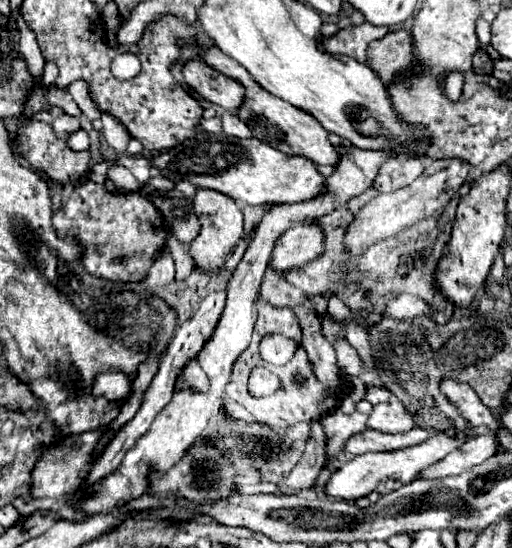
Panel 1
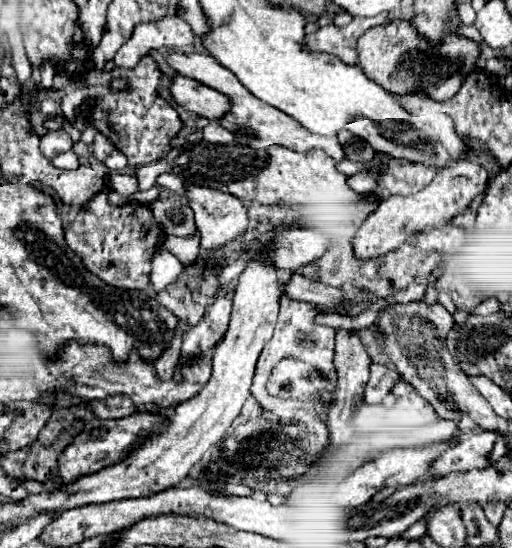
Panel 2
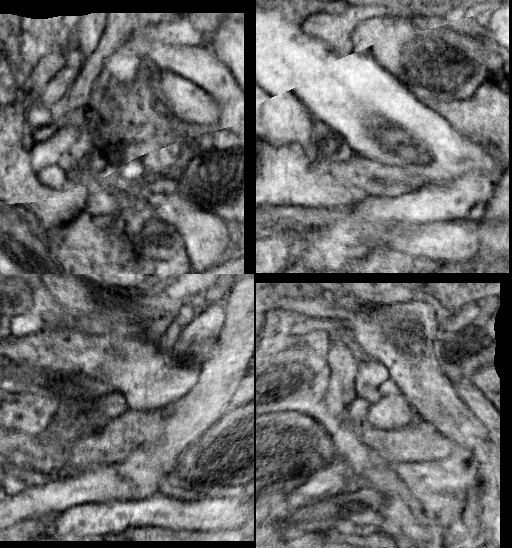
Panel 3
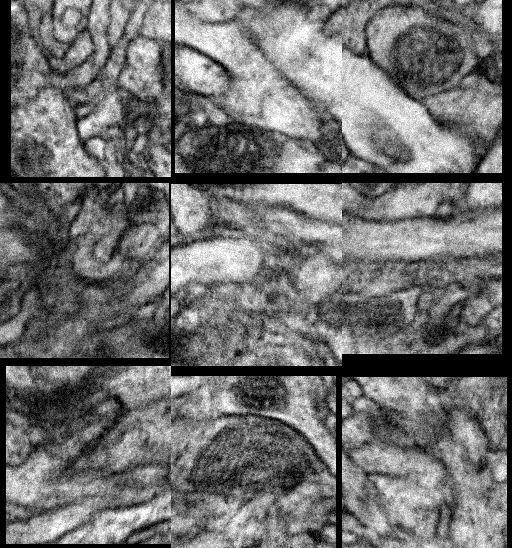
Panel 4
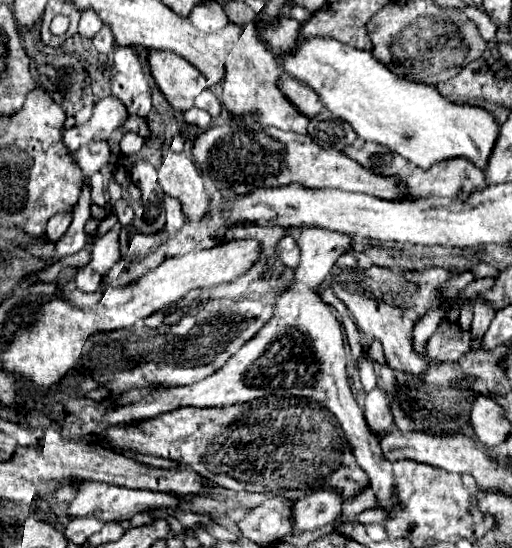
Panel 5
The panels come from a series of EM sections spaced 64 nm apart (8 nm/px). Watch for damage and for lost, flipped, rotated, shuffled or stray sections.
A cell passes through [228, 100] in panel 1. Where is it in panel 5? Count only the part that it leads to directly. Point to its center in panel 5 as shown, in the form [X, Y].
[182, 85]

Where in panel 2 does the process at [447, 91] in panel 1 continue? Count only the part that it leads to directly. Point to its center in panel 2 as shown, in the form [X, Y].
[398, 60]

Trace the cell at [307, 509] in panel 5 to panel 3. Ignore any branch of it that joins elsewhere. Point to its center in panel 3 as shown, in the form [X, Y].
[323, 485]

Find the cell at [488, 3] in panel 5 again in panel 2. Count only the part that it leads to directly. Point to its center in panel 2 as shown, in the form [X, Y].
[499, 30]

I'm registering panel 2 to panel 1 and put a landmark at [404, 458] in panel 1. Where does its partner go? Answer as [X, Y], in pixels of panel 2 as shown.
[428, 447]

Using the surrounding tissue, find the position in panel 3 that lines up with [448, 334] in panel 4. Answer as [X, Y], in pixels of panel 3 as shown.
[462, 353]

